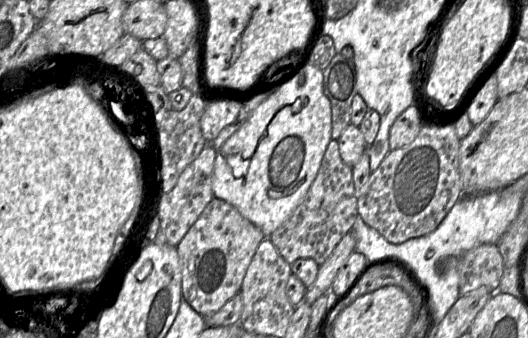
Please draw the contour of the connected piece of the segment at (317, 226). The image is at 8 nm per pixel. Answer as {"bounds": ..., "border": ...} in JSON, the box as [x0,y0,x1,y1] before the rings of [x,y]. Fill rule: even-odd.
{"bounds":[269,139,358,266],"border":[[[332,139],[305,198],[269,239],[290,265],[299,258],[312,258],[321,266],[340,240],[351,231],[358,216],[357,199],[352,167],[344,163],[338,141]]]}

